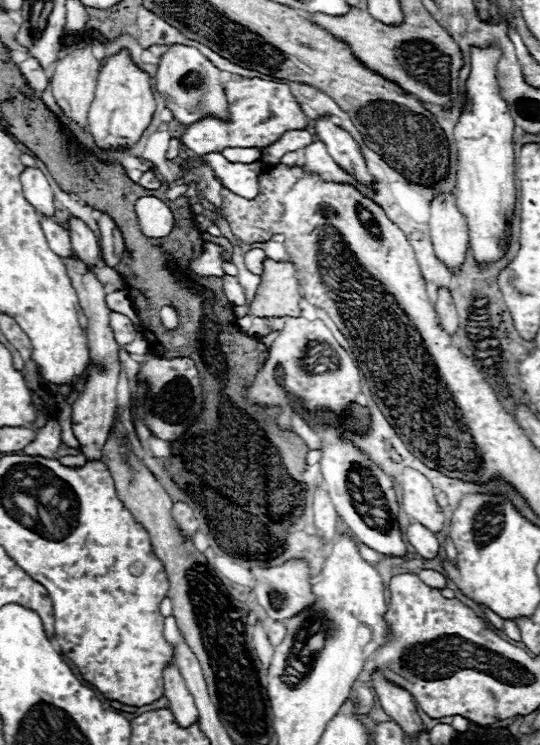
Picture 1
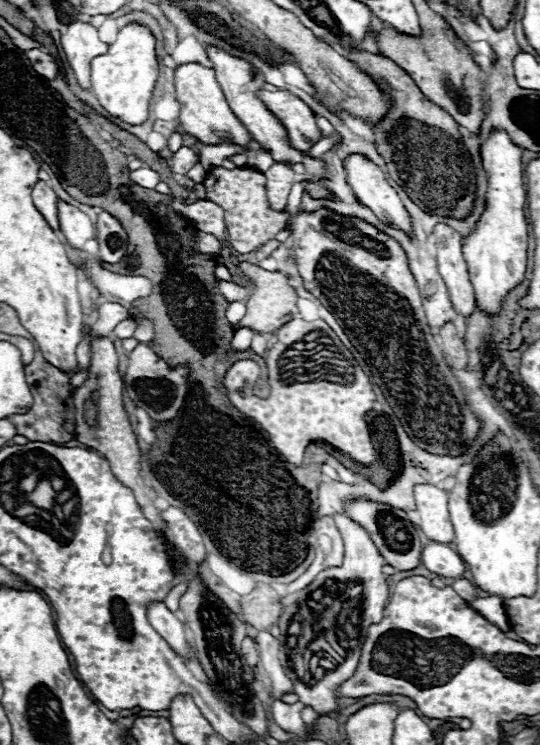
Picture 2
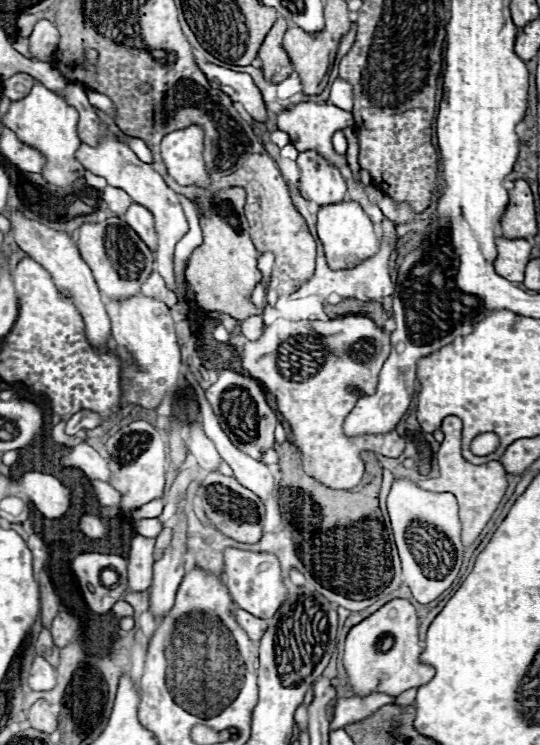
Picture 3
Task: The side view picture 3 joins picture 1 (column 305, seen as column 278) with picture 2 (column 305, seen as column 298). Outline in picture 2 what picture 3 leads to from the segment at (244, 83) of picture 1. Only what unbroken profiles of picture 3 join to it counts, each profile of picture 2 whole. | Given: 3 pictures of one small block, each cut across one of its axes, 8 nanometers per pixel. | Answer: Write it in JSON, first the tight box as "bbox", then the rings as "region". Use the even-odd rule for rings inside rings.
{"bbox":[258,88,322,152],"region":[[[278,88],[262,90],[258,96],[266,102],[270,112],[274,112],[280,118],[280,122],[286,126],[288,138],[292,146],[296,146],[298,150],[306,152],[310,150],[310,146],[314,146],[322,138],[314,112],[298,96]]]}

